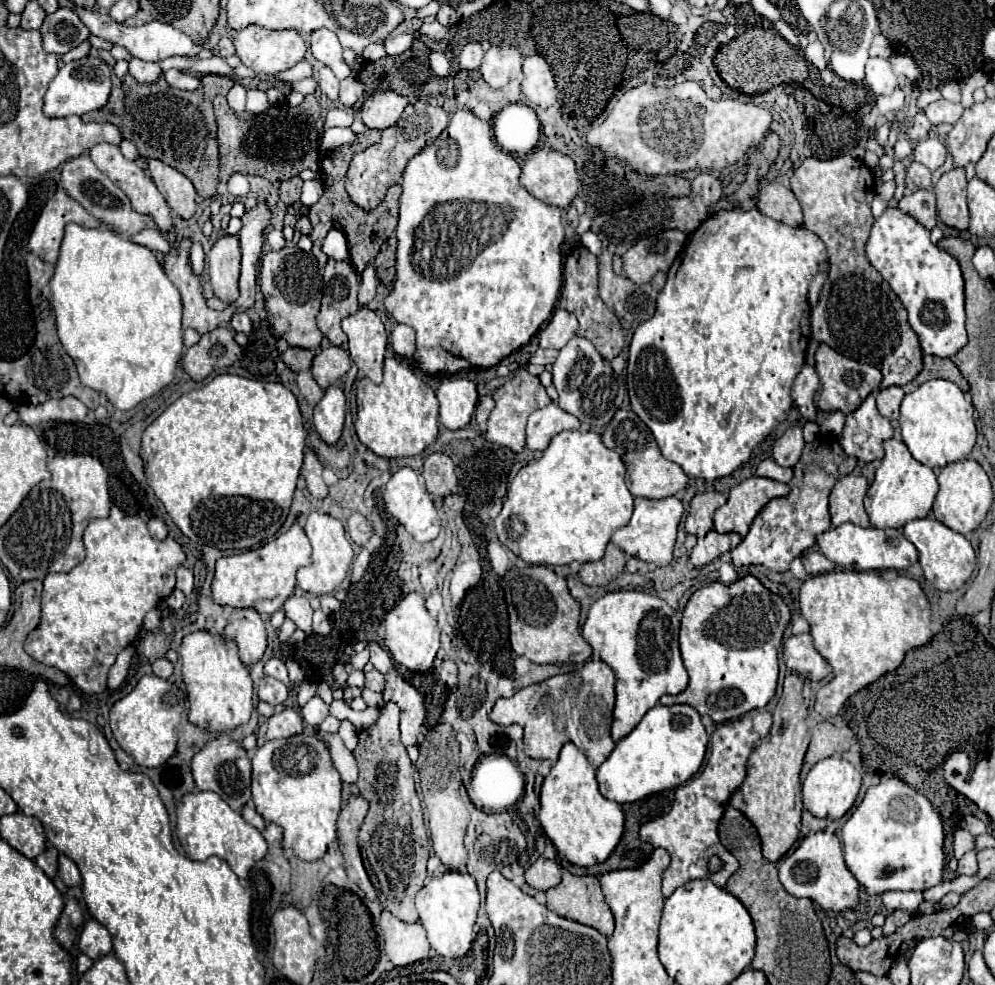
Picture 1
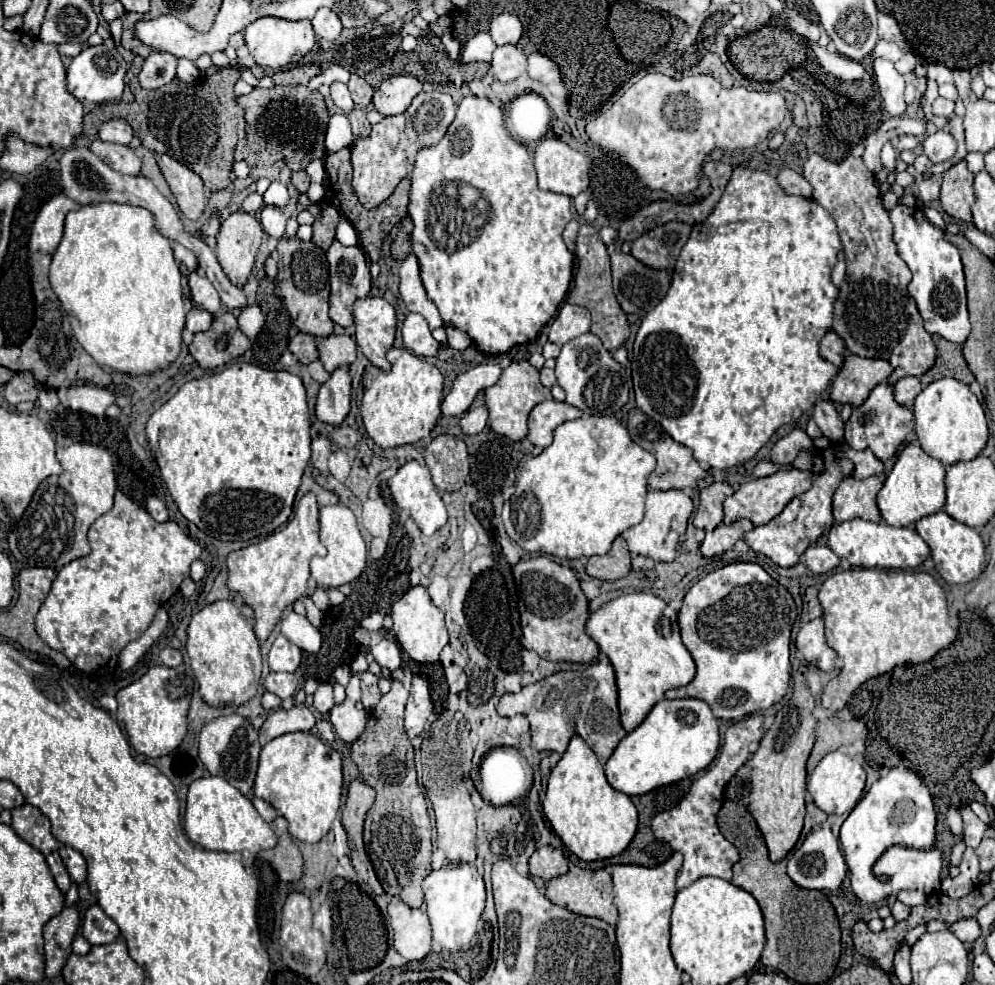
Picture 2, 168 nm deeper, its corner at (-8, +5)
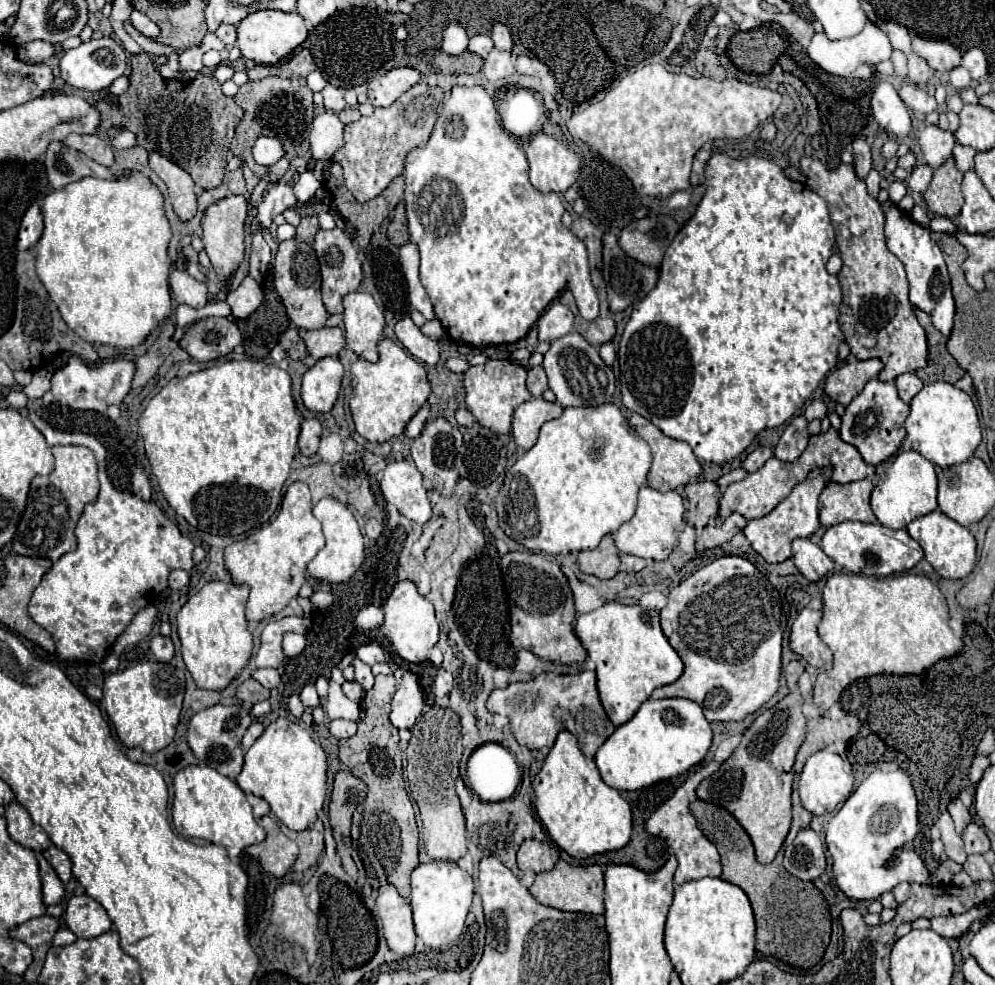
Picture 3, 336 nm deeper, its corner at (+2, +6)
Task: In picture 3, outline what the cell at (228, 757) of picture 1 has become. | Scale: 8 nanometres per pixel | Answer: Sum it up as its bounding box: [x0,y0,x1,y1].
[187,704,251,780]

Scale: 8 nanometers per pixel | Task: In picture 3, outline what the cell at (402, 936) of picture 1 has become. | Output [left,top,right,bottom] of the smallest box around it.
[376,884,417,956]

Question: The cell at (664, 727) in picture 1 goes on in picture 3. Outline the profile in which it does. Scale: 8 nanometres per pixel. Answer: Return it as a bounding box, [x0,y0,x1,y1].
[595,698,711,790]

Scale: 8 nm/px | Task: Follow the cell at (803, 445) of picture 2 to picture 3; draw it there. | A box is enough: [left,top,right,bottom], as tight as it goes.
[743,448,773,472]

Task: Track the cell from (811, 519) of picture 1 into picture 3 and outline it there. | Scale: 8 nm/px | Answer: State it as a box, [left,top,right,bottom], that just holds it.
[745,468,831,564]

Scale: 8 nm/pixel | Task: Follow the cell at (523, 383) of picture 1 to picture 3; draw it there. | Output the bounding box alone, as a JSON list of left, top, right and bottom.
[465,360,531,434]

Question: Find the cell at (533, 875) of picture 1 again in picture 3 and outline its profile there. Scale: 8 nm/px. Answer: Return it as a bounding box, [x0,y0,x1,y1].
[517,838,555,872]

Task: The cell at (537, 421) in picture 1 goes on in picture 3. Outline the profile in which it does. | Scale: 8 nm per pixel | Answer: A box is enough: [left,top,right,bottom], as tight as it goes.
[511,398,563,450]

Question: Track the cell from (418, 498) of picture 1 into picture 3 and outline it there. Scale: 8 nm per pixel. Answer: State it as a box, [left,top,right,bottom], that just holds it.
[379,460,431,524]

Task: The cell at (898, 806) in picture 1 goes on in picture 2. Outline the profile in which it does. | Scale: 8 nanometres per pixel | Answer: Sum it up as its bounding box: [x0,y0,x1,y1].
[839,764,937,903]

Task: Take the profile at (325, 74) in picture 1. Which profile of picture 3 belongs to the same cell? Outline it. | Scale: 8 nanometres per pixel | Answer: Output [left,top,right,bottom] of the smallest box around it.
[321,84,345,112]

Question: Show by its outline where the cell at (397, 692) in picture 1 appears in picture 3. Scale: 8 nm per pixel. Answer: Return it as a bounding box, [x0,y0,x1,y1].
[391,668,423,728]

